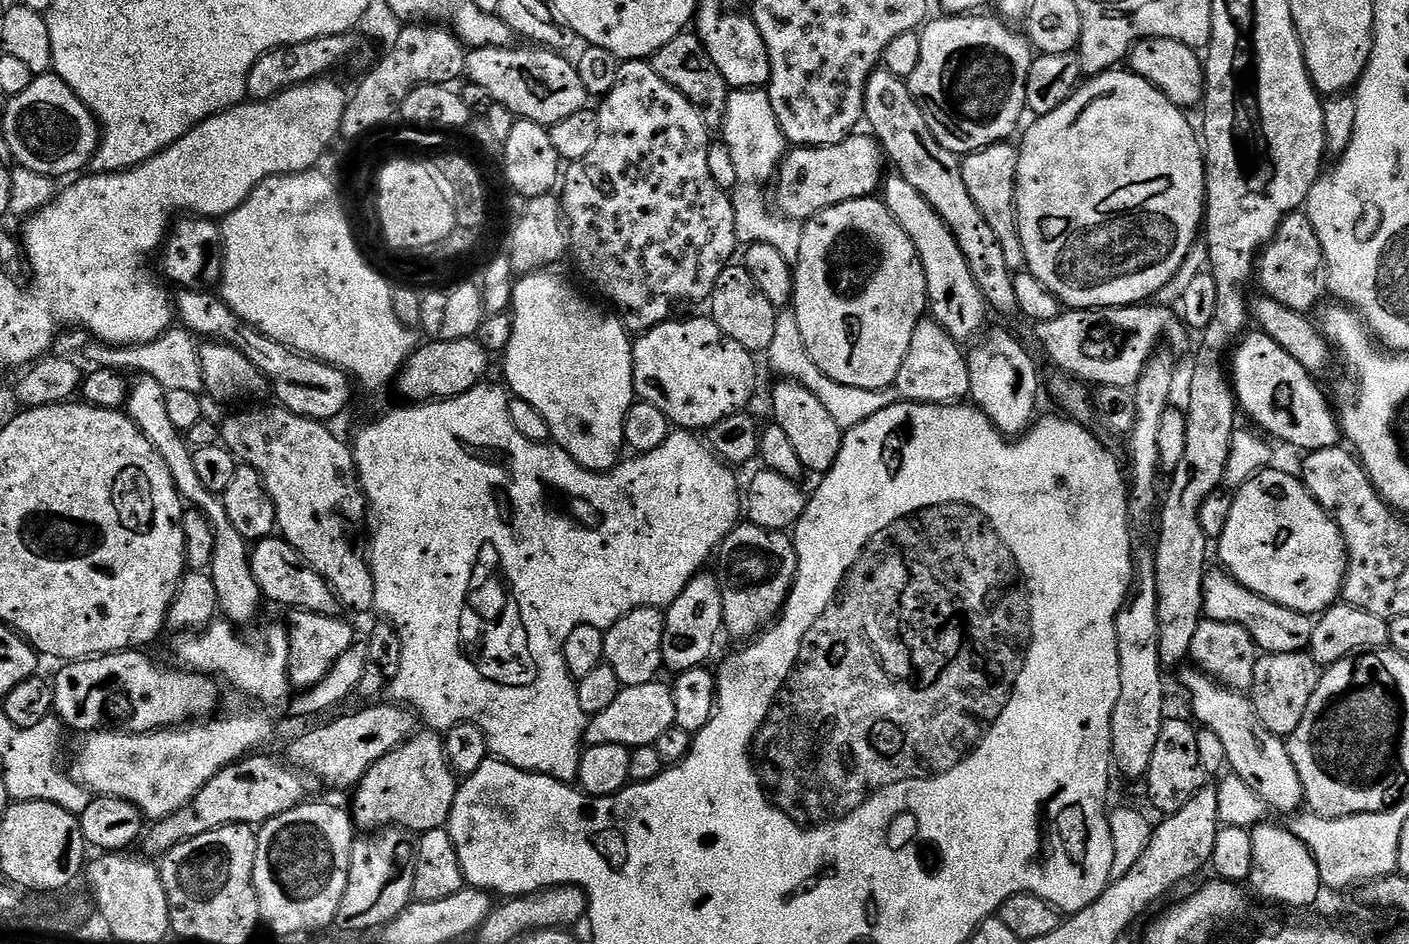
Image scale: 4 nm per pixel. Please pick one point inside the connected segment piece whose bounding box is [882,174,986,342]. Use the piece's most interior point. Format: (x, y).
(955, 302)

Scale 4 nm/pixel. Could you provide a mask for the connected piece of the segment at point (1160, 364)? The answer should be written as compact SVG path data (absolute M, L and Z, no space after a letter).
M1157 351L1148 360L1147 366L1140 375L1136 387L1132 393L1135 398L1136 422L1132 433L1129 433L1130 460L1132 462L1132 484L1130 483L1130 495L1128 498L1128 510L1133 517L1144 516L1147 512L1155 513L1158 508L1158 496L1156 500L1156 479L1162 476L1160 470L1160 451L1158 450L1158 431L1162 414L1170 406L1170 396L1174 388L1174 376L1176 366L1173 356Z

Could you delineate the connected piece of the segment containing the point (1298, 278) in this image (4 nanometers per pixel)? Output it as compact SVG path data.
M1307 211L1291 212L1280 223L1280 229L1269 244L1265 244L1258 257L1258 280L1263 295L1274 302L1282 302L1295 312L1311 313L1311 308L1323 296L1329 295L1328 267L1322 250L1322 242L1318 242L1318 234L1310 222Z

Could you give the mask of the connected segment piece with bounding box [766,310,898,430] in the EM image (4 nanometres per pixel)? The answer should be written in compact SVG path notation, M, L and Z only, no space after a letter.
M784 310L777 315L774 342L770 342L766 359L772 363L773 370L778 374L777 377L797 380L810 390L810 394L818 397L822 406L826 406L826 410L830 410L830 418L834 418L834 422L838 422L838 426L842 430L858 426L862 422L866 422L866 418L874 418L874 414L878 414L878 410L886 410L898 400L895 387L862 390L854 386L842 386L842 382L834 382L834 378L822 374L822 370L818 370L814 358L810 358L810 354L802 342L802 330L798 330L796 315L792 310Z

